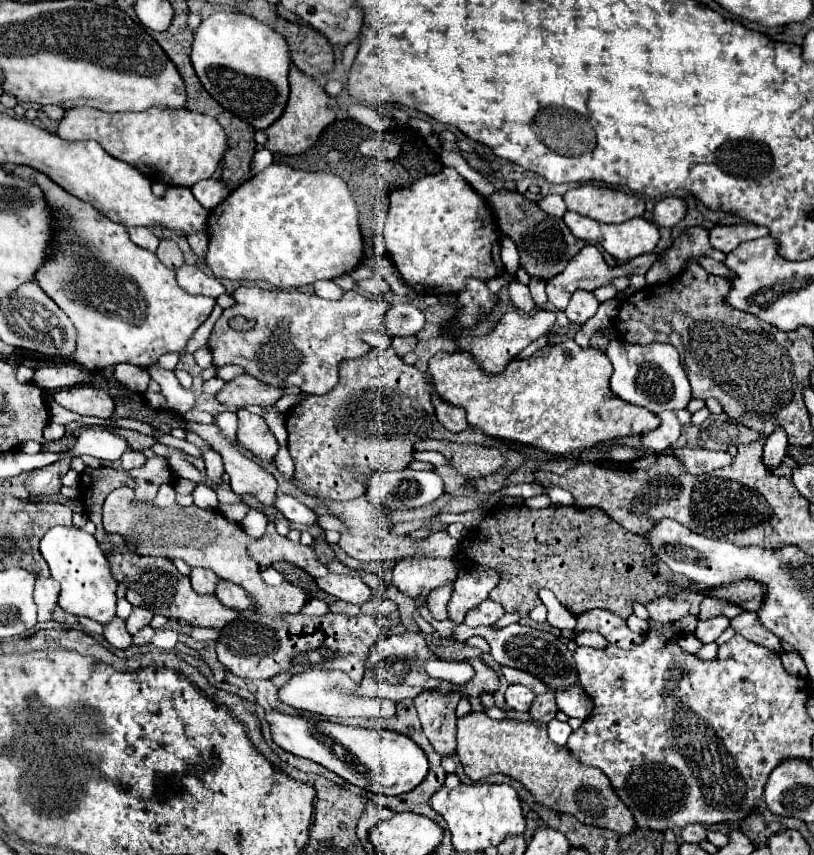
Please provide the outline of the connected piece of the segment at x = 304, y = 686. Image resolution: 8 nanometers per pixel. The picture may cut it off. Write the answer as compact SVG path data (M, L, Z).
M310 669L300 675L294 675L282 689L280 699L296 709L318 713L324 717L392 717L396 713L396 703L380 697L360 697L356 695L358 683L348 677L344 671L324 671Z

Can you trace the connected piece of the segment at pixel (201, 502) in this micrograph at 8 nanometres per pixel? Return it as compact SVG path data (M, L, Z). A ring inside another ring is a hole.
M198 485L194 489L192 497L194 497L194 505L198 505L200 509L212 509L212 511L216 511L218 505L220 505L220 501L216 497L216 491L210 489L210 487L206 487L206 485Z

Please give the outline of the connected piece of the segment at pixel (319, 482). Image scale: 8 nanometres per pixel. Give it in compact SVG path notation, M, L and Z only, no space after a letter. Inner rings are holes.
M372 349L366 357L356 361L344 361L340 365L340 383L326 395L310 395L296 407L286 413L286 429L288 429L288 451L294 459L296 473L294 477L302 483L302 491L312 497L326 497L336 501L348 501L366 493L366 481L376 471L398 471L404 469L404 461L412 459L412 445L424 439L444 439L454 443L476 443L484 447L508 447L516 449L532 459L542 459L548 453L530 447L530 445L506 445L496 437L488 437L480 429L466 429L460 433L452 433L440 425L434 415L434 407L430 403L432 385L426 383L422 371L412 365L406 365L392 349Z

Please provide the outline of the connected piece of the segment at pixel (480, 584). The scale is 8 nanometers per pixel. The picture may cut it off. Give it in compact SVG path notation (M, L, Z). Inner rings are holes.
M478 567L476 571L460 571L448 605L450 619L454 623L462 623L466 611L488 599L490 591L498 585L498 581L500 581L498 569Z

